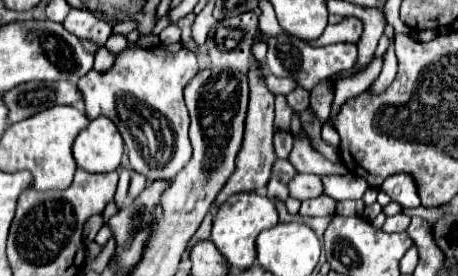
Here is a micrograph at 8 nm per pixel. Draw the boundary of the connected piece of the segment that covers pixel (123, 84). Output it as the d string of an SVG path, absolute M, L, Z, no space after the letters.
M162 48L124 50L110 72L88 72L78 80L84 94L88 118L106 116L120 130L130 168L148 180L172 182L190 158L188 124L190 116L184 104L184 86L198 74L196 54L180 50L170 54Z

